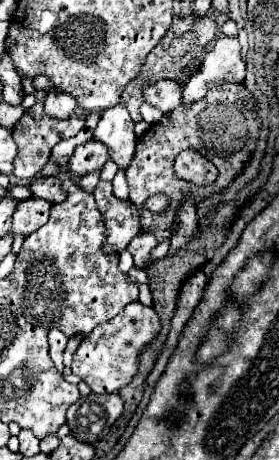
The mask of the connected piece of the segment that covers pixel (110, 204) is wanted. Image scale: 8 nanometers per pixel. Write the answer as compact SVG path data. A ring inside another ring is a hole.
M98 182L94 190L94 198L106 224L104 250L122 252L130 244L130 240L140 234L138 208L130 200L126 202L116 200L110 182Z

